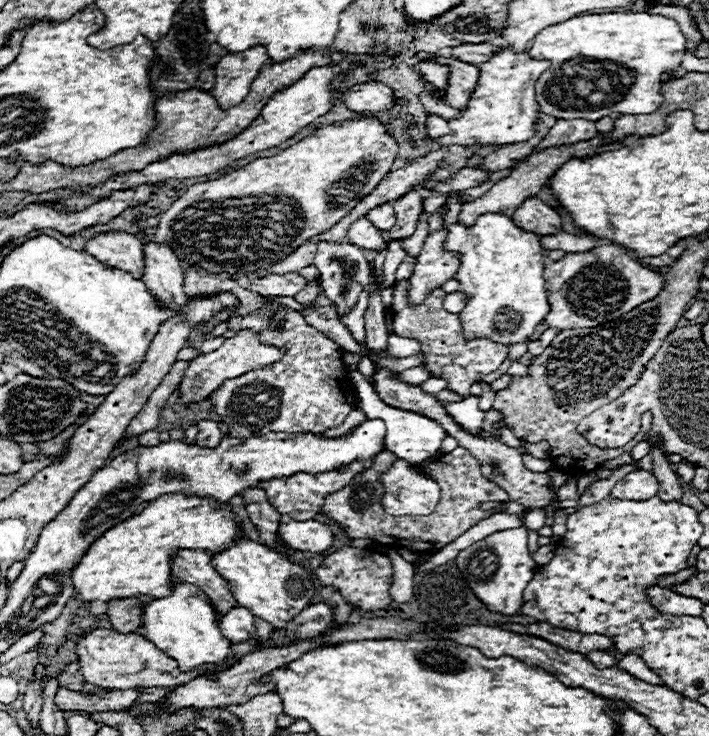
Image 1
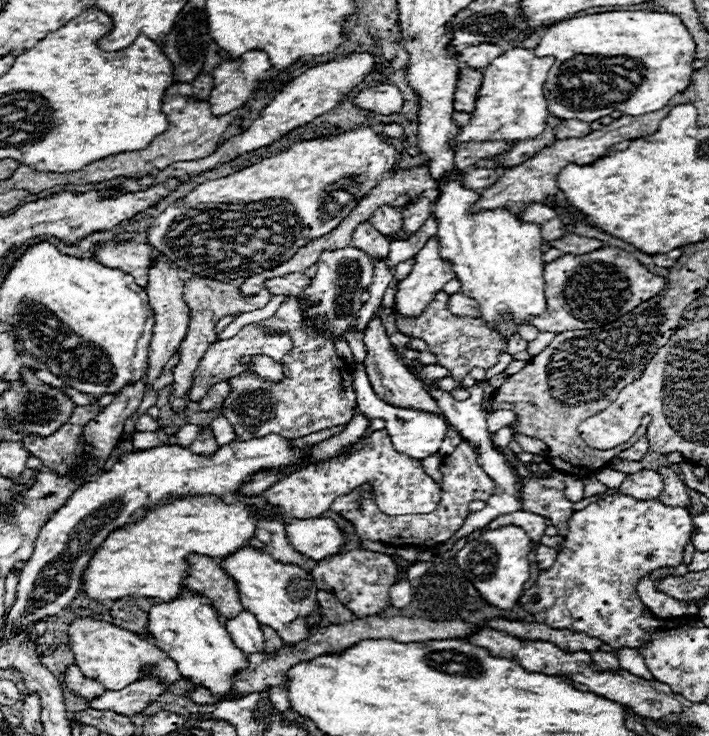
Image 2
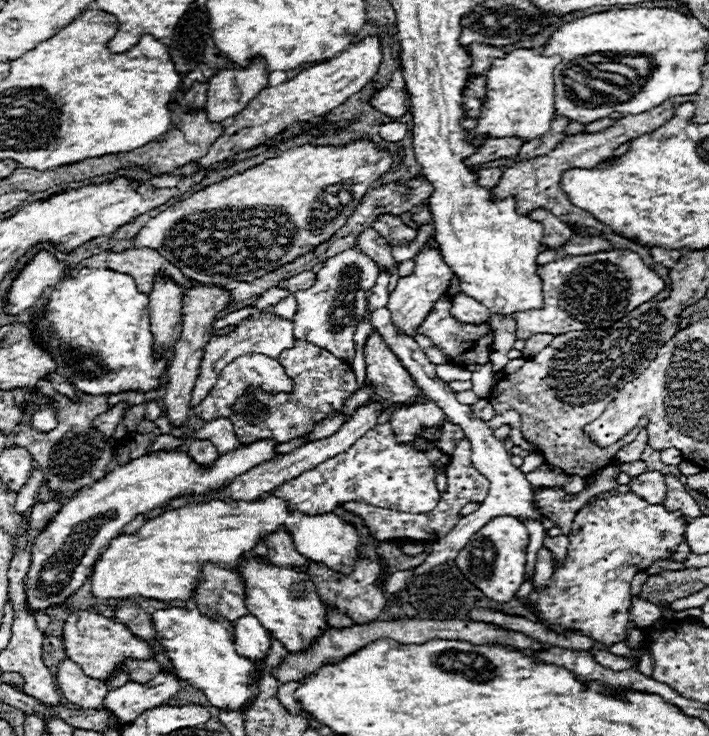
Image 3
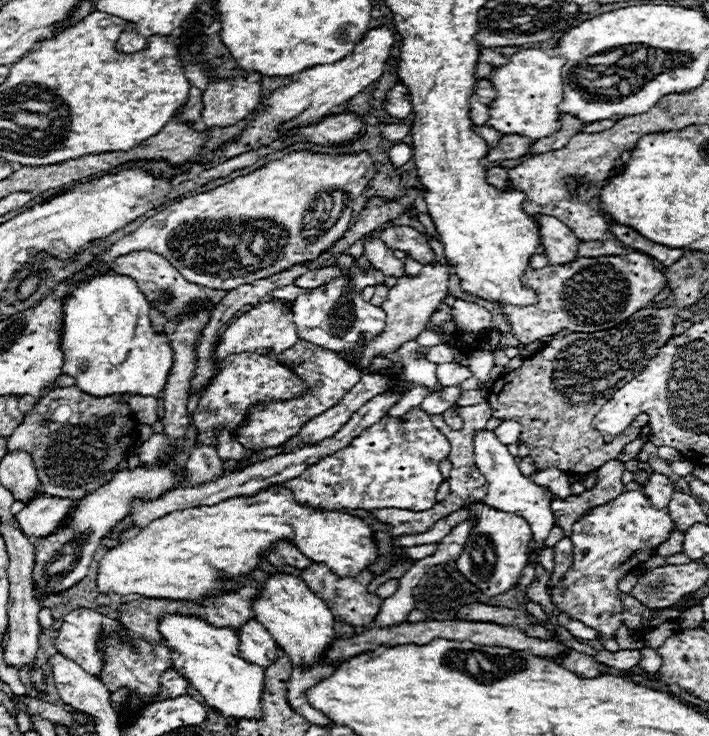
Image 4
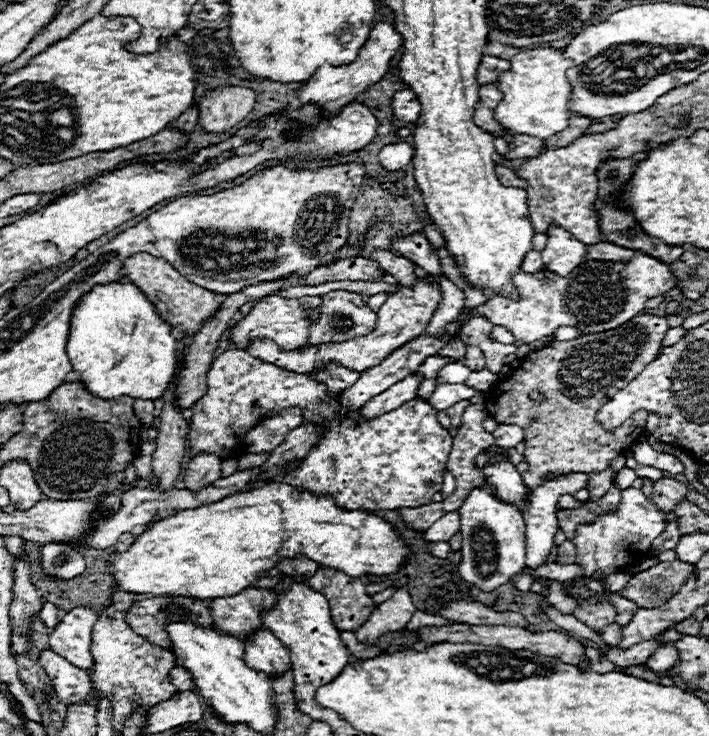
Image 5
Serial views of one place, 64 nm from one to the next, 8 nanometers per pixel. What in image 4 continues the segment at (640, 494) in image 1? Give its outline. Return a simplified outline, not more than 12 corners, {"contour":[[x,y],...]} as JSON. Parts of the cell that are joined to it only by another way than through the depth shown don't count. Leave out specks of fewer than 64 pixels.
{"contour":[[650,474],[640,490],[656,508],[668,508],[674,482]]}

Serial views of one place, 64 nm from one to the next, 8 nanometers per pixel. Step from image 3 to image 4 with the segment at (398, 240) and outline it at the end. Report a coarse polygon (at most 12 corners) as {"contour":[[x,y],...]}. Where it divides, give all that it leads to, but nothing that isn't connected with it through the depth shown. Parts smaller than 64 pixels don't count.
{"contour":[[388,226],[380,238],[420,264],[436,262],[430,242],[410,226]]}

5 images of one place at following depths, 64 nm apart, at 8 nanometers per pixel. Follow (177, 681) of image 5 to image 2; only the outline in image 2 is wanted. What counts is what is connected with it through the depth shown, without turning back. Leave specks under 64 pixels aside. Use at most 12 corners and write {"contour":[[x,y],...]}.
{"contour":[[138,680],[106,690],[88,706],[132,718],[170,688]]}

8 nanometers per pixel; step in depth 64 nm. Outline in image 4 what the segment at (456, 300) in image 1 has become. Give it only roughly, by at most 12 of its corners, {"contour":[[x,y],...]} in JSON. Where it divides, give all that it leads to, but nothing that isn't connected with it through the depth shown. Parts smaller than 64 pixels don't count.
{"contour":[[456,302],[452,316],[460,330],[486,334],[492,314],[486,308]]}

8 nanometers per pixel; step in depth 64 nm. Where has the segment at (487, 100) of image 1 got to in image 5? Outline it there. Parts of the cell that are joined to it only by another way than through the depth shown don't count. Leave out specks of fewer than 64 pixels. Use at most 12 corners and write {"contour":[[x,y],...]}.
{"contour":[[532,48],[500,74],[494,118],[540,140],[568,128],[574,66]]}

